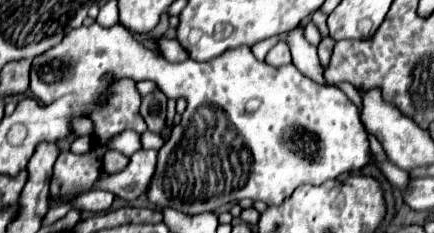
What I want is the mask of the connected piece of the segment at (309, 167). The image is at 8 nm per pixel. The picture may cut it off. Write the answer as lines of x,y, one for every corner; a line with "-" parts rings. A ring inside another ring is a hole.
94,22
88,28
80,26
68,32
68,36
64,36
56,48
36,56
30,72
30,90
40,104
52,104
66,94
96,86
106,74
110,74
110,80
150,80
168,98
186,98
188,102
180,124
174,126
170,138
158,150
156,176
152,176
152,184
146,192
148,202
156,204
158,208
168,206
184,214
204,214
244,198
278,206
300,184
324,184
340,174
362,170
372,158
368,134
362,128
358,108
340,88
320,86
304,76
296,66
272,68
266,62
258,62
252,50
246,46
228,50
224,56
216,56
208,62
184,60
172,64
150,48
144,48
122,24
102,28
-
130,66
134,66
134,72
128,72

